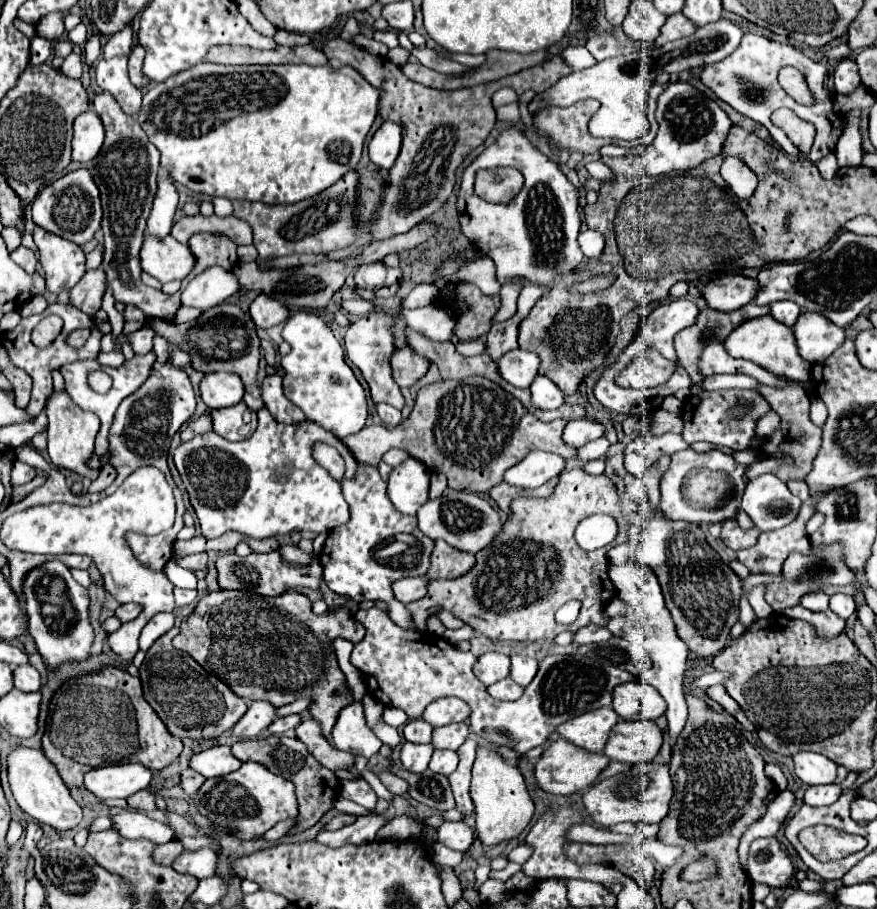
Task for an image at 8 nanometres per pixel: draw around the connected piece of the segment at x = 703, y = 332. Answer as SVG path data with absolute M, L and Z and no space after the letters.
M754 302L734 310L734 312L718 312L704 308L698 316L698 322L686 330L682 330L676 340L674 340L674 350L676 350L676 362L692 376L692 394L696 392L696 380L702 380L698 374L698 358L702 354L702 346L710 342L710 338L720 338L724 340L736 326L750 318L766 316L770 314L770 306L758 306Z

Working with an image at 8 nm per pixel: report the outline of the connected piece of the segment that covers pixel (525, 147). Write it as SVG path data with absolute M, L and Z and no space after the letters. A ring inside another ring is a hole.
M514 124L464 170L458 192L458 216L466 238L480 250L482 256L496 262L500 282L522 276L526 282L540 282L540 286L548 288L556 274L574 270L584 262L584 254L576 242L580 232L578 190L560 172L558 164L544 156ZM486 162L512 166L526 178L518 196L508 204L490 204L474 194L474 176L480 168L486 168Z

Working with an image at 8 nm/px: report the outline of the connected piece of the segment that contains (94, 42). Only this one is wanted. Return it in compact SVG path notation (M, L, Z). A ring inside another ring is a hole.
M92 34L86 40L86 46L84 46L84 60L86 60L86 64L92 64L94 60L98 60L100 54L102 54L102 40L100 40L98 34Z

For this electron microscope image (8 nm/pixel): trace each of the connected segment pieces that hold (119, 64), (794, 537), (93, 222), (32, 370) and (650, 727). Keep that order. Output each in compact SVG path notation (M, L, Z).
M128 54L118 58L100 58L96 64L96 80L102 90L108 90L126 114L136 114L142 104L142 92L128 80Z
M814 500L804 502L800 516L792 524L788 524L776 532L762 532L758 536L758 542L754 548L738 552L738 560L744 566L748 566L752 574L762 574L762 572L778 574L784 560L792 552L810 554L810 540L806 534L806 522L814 514L812 504L814 504Z
M86 168L64 174L60 180L46 186L32 202L32 220L44 230L58 234L78 246L84 246L94 238L102 220L100 190L94 184L92 172Z
M26 326L26 328L18 328L16 332L12 330L12 332L6 332L4 336L2 336L2 346L6 348L6 352L8 352L8 358L12 360L12 364L14 366L18 366L18 368L22 368L22 370L26 370L30 376L32 376L32 380L34 380L34 388L32 388L32 398L30 398L30 404L28 404L28 412L32 414L32 416L38 416L40 414L40 410L44 408L44 404L46 404L46 398L54 392L54 386L52 386L52 370L56 370L56 368L60 368L60 366L64 366L64 364L68 364L68 362L74 362L74 360L88 360L88 358L94 358L96 354L98 354L98 350L100 350L100 338L102 338L102 332L96 328L96 330L92 330L92 338L94 340L90 340L82 350L70 350L70 346L66 346L66 332L62 332L50 346L46 346L46 348L38 348L38 346L34 346L32 342L30 342L30 326Z
M620 720L610 734L604 754L622 764L642 764L652 762L662 748L662 730L648 720L624 722Z

